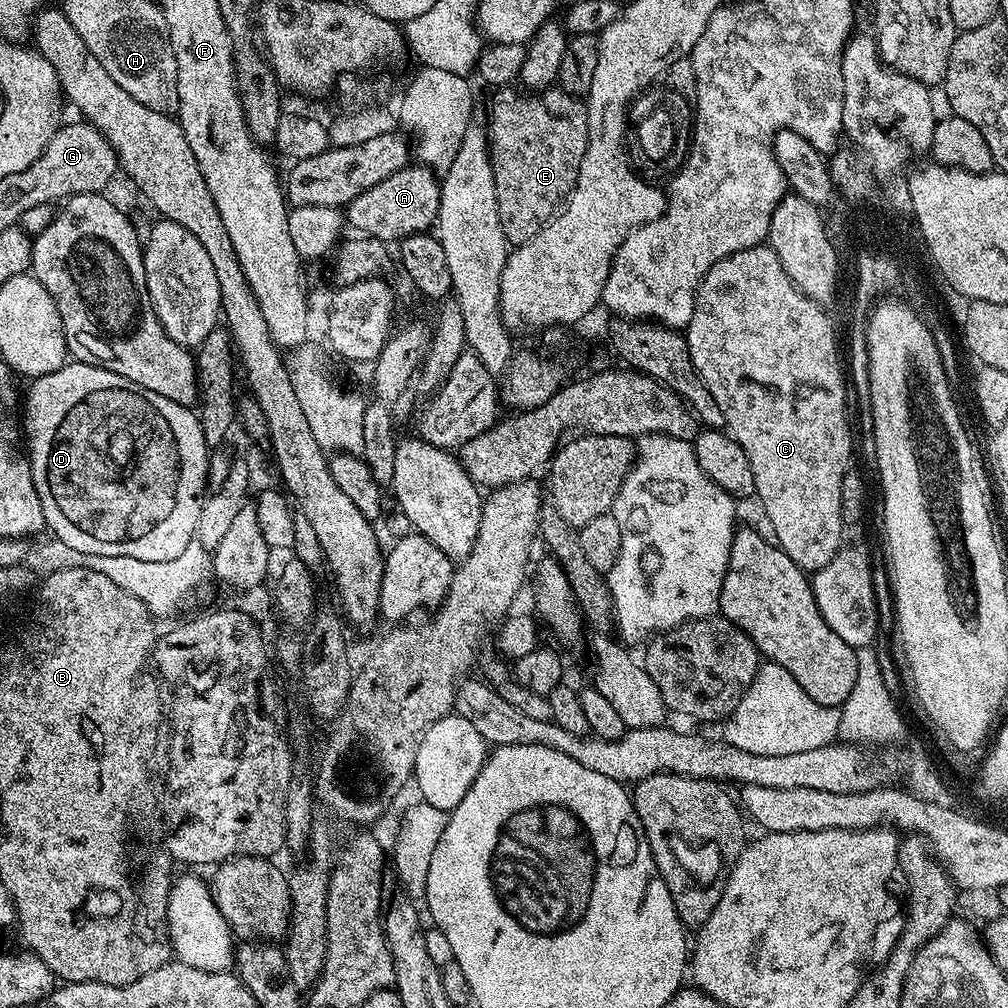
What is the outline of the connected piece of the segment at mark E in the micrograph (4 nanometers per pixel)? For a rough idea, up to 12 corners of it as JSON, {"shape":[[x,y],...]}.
{"shape":[[505,86],[490,133],[509,245],[576,185],[588,105]]}

